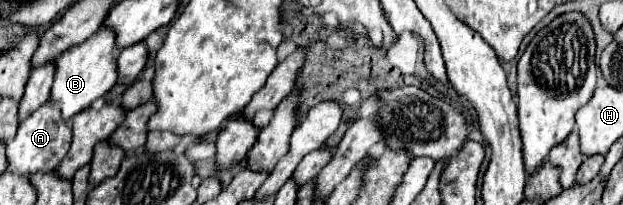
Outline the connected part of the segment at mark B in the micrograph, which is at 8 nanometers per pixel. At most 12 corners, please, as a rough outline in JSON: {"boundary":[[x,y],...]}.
{"boundary":[[114,33],[56,59],[50,101],[68,121],[116,83]]}

